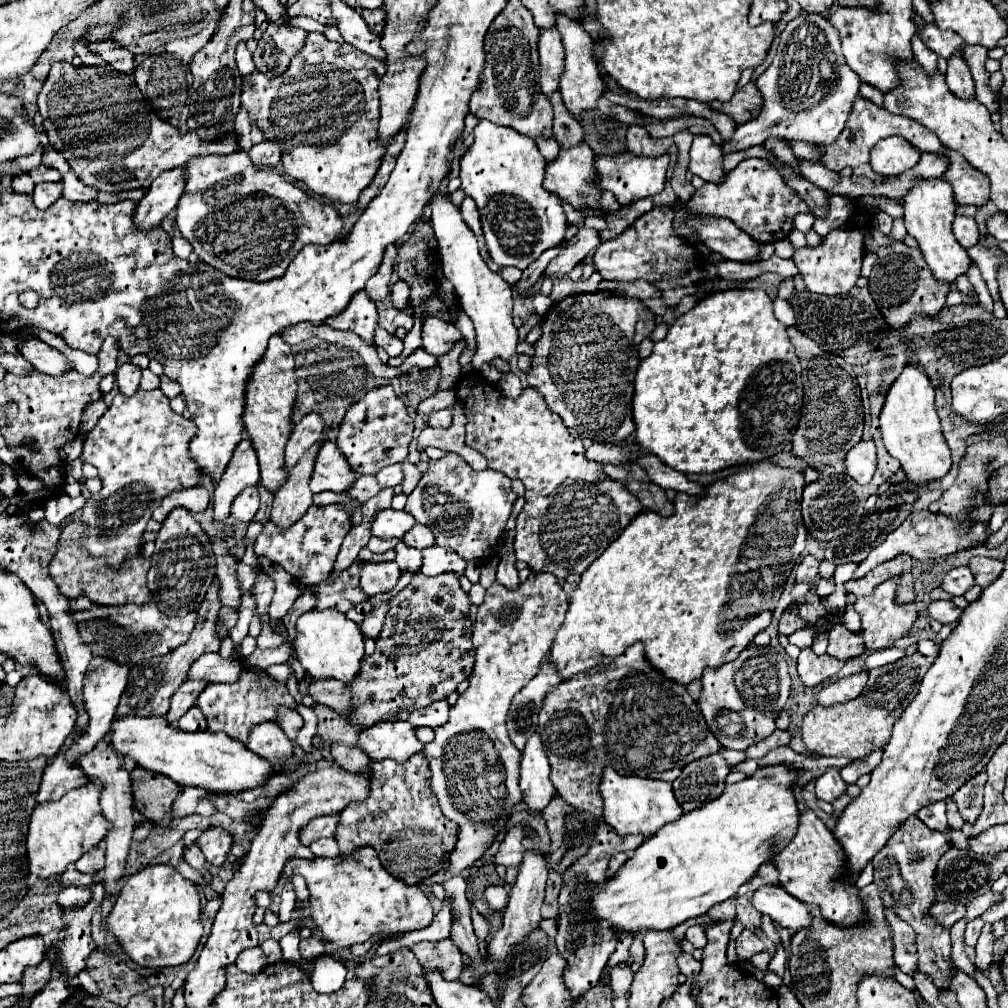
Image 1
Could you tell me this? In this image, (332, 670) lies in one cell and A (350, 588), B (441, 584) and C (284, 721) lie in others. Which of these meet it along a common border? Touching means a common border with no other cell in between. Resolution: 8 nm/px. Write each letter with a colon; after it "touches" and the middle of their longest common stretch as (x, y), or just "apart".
A: touches (330, 609)
B: touches (357, 671)
C: apart

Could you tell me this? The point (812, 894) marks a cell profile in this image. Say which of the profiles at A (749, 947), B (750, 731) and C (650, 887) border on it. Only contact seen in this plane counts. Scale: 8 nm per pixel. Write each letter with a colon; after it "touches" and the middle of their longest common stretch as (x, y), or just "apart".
A: apart
B: apart
C: touches (790, 840)

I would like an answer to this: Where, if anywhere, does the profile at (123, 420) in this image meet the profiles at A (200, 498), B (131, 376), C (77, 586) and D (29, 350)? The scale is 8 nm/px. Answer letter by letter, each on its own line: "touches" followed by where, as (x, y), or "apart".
A: touches (170, 493)
B: touches (130, 394)
C: touches (98, 558)
D: apart

